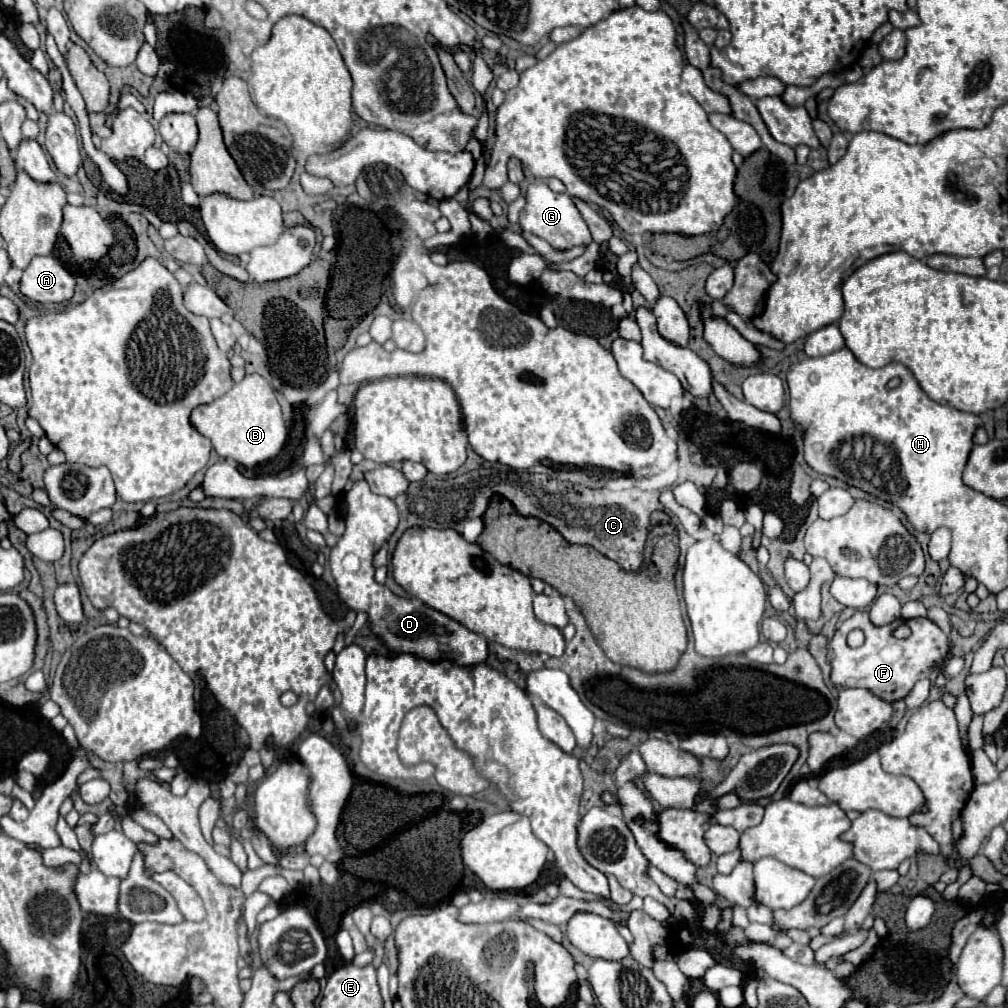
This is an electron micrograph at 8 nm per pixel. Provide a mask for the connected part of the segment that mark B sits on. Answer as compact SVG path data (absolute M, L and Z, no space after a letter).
M257 373L245 375L245 379L223 397L195 407L191 413L191 425L211 441L219 457L233 459L245 467L255 467L273 459L287 439L287 425L281 417L281 407L273 395L273 389Z

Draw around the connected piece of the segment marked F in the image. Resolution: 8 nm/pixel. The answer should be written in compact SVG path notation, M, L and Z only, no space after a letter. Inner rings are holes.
M857 611L851 619L845 619L841 627L835 631L835 635L827 643L827 651L831 655L831 675L829 681L837 689L843 687L863 687L871 691L873 695L879 695L879 699L895 703L899 699L905 699L907 693L913 689L913 685L923 677L929 675L935 667L935 663L941 661L943 653L947 651L947 635L927 617L911 619L911 637L909 639L895 639L891 633L897 625L901 625L903 619L895 619L889 625L877 627L871 623L867 611ZM851 629L865 631L865 645L859 649L851 649L847 645L847 633Z

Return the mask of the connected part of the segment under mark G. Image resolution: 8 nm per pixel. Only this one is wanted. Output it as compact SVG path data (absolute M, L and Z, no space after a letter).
M537 181L537 183L529 185L525 197L527 197L527 205L519 215L519 225L523 231L545 239L555 249L571 249L577 245L587 247L593 241L583 217L579 215L577 207L573 205L573 201L567 193L553 193L545 181Z

